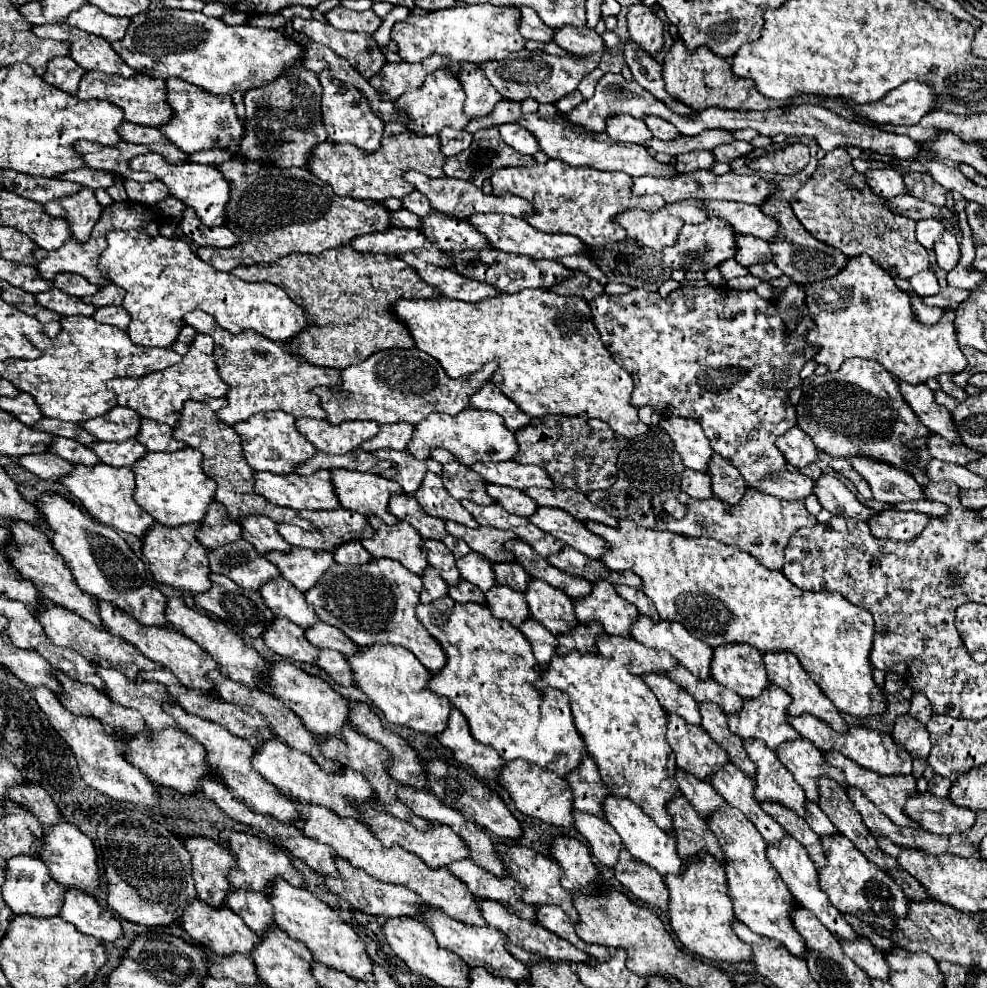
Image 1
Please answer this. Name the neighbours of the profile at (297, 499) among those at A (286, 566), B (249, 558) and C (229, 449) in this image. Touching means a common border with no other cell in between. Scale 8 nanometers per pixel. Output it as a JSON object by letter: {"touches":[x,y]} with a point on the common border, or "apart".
{"A":"apart","B":"apart","C":{"touches":[268,500]}}

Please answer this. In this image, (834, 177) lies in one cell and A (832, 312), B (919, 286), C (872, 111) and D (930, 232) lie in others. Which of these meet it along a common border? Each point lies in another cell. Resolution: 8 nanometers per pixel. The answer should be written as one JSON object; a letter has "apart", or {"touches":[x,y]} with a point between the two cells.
{"A":{"touches":[871,259]},"B":{"touches":[918,272]},"C":"apart","D":{"touches":[918,240]}}

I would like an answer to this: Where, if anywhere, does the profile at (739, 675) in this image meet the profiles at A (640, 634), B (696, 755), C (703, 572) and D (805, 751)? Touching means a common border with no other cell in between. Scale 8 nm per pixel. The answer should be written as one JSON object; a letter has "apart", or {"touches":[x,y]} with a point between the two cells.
{"A":{"touches":[710,662]},"B":"apart","C":{"touches":[741,643]},"D":"apart"}

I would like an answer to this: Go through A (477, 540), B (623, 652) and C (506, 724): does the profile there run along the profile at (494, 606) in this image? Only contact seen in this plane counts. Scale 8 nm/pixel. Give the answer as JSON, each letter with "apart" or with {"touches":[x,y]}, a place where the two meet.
{"A":"apart","B":"apart","C":{"touches":[498,618]}}

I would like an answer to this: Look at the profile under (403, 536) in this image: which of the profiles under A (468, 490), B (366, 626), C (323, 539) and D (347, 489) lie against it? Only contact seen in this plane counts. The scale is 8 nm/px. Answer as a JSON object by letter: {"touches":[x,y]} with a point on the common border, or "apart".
{"A":"apart","B":{"touches":[399,563]},"C":{"touches":[371,529]},"D":{"touches":[382,519]}}

